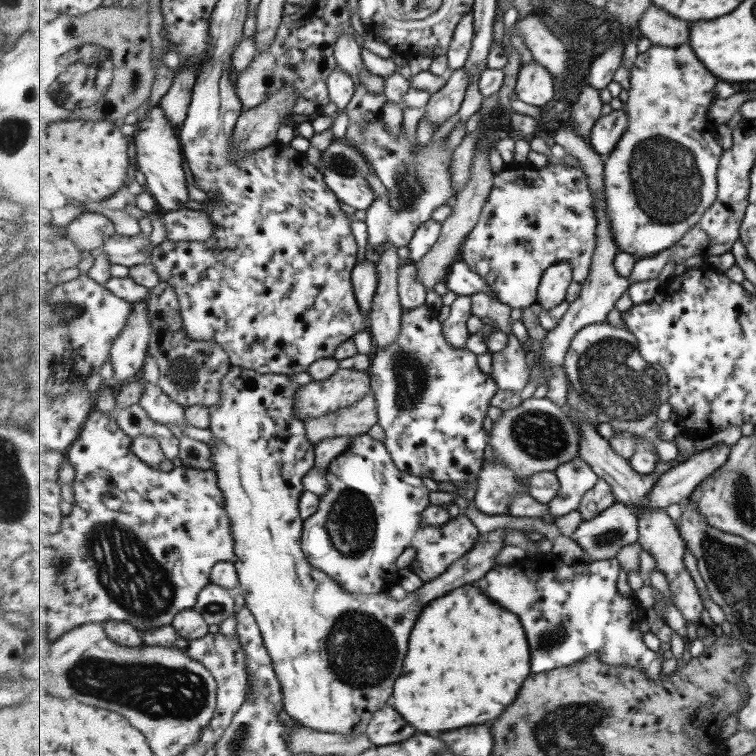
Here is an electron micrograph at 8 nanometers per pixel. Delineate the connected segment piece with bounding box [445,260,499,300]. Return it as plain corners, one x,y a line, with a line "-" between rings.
457,260
452,264
449,274
445,278
448,290
455,293
456,296
468,295
473,296
477,292
485,292
499,300
497,293
491,291
489,283
479,273
473,272
470,265
464,260

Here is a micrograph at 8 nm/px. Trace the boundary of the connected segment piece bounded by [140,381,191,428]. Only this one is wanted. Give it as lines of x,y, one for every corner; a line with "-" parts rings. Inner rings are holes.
144,382
140,405
155,422
175,424
179,428
191,425
186,418
187,406
175,402
159,385

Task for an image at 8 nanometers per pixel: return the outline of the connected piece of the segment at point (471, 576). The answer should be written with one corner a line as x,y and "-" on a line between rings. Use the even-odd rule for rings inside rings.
233,365
222,380
221,400
210,407
209,429
214,436
210,448
215,464
212,469
217,473
218,485
226,500
225,510
234,530
239,590
245,605
255,615
277,678
281,679
286,712
299,724
319,732
365,733
374,712
393,701
395,680
401,674
409,636
421,608
455,588
476,584
495,568
495,556
506,545
503,536
508,528
481,533
471,552
404,599
394,600
387,593
353,594
345,590
338,580
314,567
302,549
305,520
300,515
300,498
305,491
304,478
316,463
316,449
296,410
296,392
300,388
301,385
293,383
287,374
265,376

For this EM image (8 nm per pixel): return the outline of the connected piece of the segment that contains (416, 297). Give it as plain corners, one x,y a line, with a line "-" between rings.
405,263
400,266
399,293
402,308
405,311
425,304
429,291
421,284
418,268
413,263

